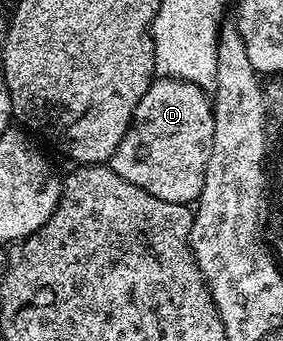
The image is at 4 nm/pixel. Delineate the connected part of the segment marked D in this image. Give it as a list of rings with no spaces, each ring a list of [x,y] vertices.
[[[162,76],[153,79],[146,94],[142,94],[142,102],[138,102],[130,126],[118,150],[114,150],[110,166],[114,174],[126,178],[126,182],[134,182],[134,186],[154,194],[154,198],[162,198],[162,202],[191,205],[202,194],[206,166],[210,162],[210,150],[213,146],[214,114],[209,93],[194,82]]]

